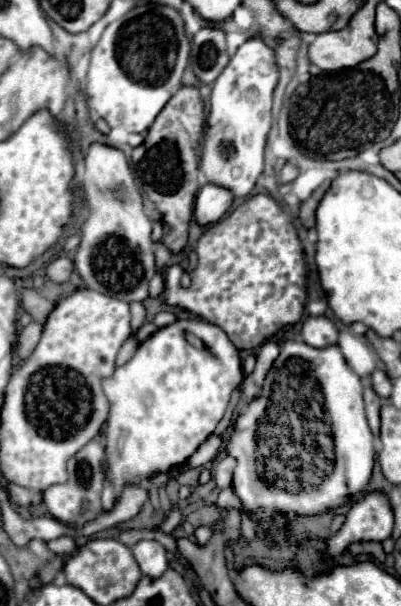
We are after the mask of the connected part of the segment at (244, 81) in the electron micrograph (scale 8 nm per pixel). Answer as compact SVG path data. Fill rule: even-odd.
M251 38L239 46L213 84L199 170L209 184L227 188L237 198L245 198L253 190L263 170L263 150L271 128L271 94L277 86L277 76L279 68L273 50L263 40Z

